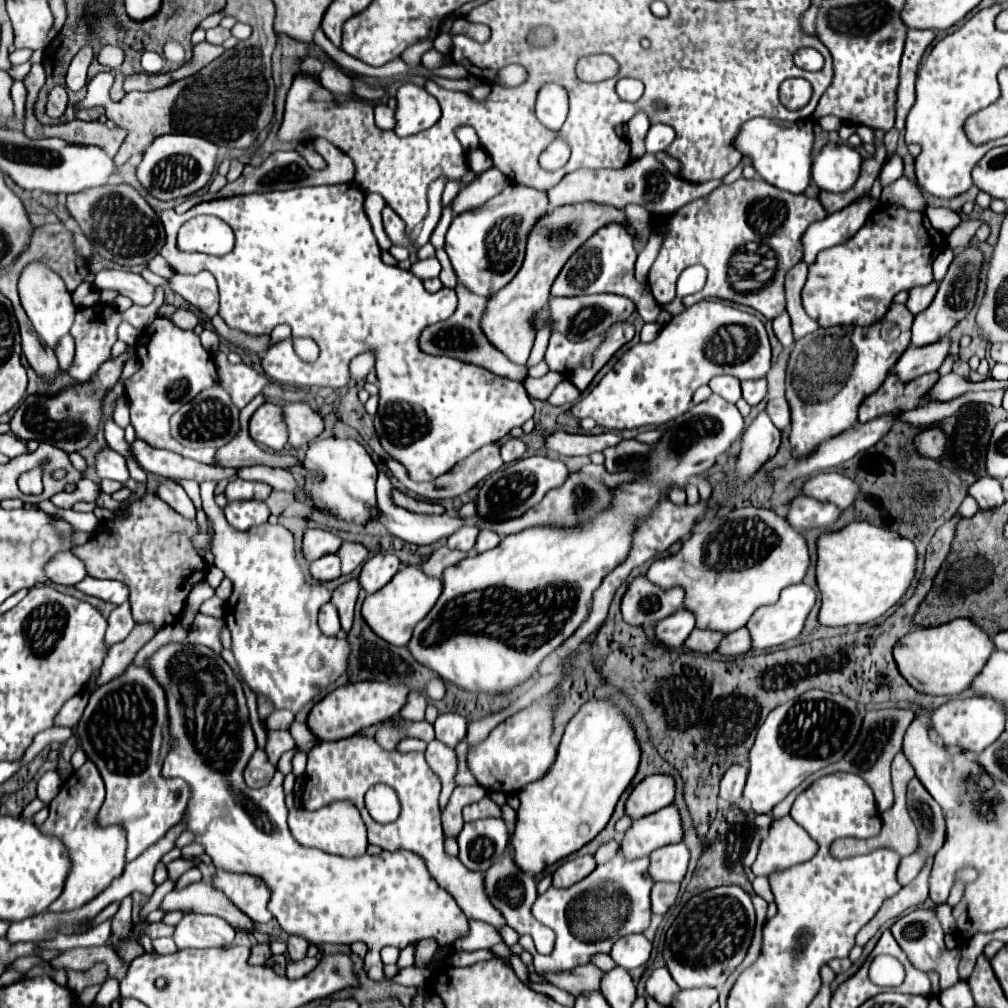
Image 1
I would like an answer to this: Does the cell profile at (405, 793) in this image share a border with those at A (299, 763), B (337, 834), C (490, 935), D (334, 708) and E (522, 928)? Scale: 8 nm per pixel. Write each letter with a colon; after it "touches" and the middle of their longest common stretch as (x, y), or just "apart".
A: touches (306, 765)
B: touches (356, 808)
C: touches (485, 922)
D: touches (337, 740)
E: touches (491, 900)

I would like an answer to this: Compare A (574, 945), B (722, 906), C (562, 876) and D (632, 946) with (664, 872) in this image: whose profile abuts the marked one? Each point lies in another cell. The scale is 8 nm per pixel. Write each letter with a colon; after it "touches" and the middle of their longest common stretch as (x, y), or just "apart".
A: touches (648, 871)
B: apart
C: apart
D: apart

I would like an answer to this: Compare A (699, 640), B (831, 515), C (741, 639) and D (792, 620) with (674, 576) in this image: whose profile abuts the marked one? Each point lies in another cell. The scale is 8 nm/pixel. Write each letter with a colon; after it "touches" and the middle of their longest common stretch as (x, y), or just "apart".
A: touches (710, 629)
B: touches (790, 524)
C: touches (734, 630)
D: touches (773, 602)

